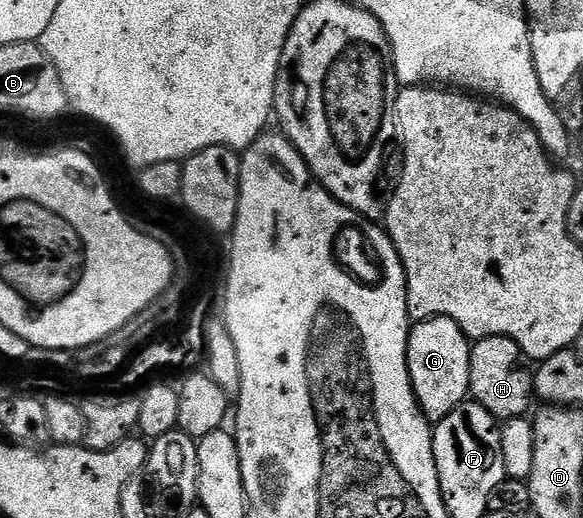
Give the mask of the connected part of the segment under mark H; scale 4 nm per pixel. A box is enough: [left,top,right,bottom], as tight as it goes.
[469,335,535,421]

